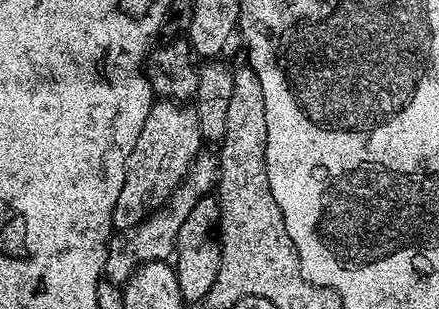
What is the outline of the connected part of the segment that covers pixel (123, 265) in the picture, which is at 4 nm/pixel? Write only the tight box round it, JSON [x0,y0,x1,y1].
[103,172,217,287]

